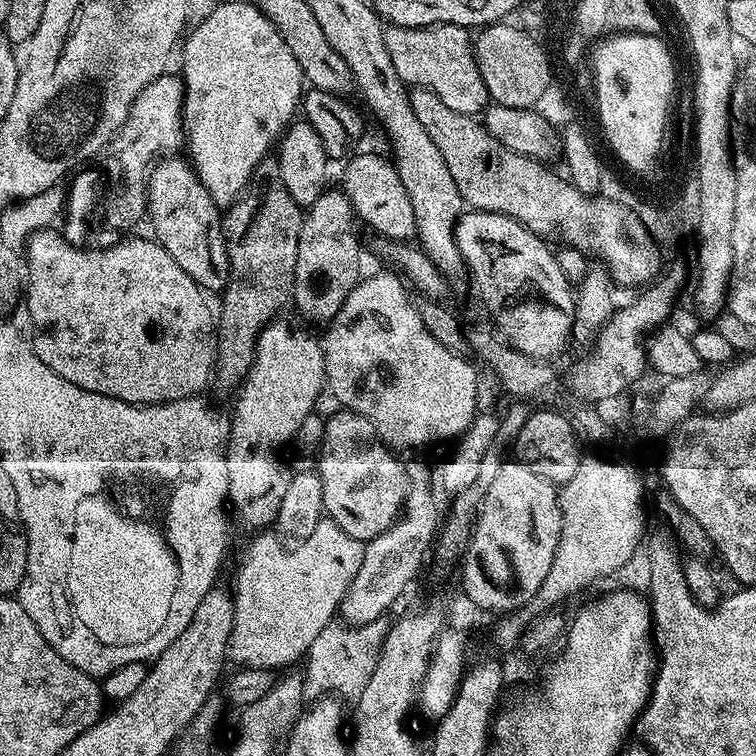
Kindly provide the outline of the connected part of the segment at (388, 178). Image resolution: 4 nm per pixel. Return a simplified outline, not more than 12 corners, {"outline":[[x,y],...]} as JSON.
{"outline":[[356,154],[343,191],[386,240],[416,235],[410,194],[391,159]]}

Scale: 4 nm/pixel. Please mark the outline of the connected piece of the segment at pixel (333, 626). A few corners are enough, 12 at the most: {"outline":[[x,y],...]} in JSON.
{"outline":[[387,617],[322,628],[304,694],[359,699],[391,628]]}

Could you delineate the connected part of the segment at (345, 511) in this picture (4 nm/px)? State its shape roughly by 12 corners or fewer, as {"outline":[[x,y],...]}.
{"outline":[[365,416],[324,421],[324,510],[350,538],[400,519],[408,469]]}

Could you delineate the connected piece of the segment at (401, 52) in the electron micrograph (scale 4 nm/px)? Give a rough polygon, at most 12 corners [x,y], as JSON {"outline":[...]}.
{"outline":[[385,27],[405,85],[479,117],[490,101],[469,29]]}

